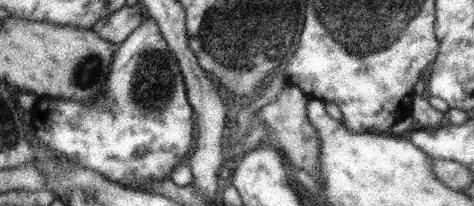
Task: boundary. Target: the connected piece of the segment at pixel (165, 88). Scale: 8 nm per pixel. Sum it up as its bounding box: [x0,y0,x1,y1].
[31,18,194,188]

